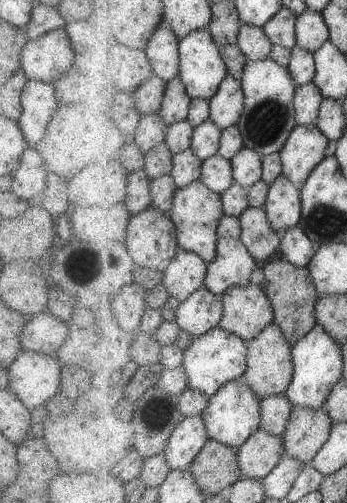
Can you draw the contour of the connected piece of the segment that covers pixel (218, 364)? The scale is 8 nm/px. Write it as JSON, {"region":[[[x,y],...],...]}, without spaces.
{"region":[[[216,327],[209,333],[197,337],[192,346],[184,351],[183,367],[189,376],[189,388],[200,390],[209,397],[214,396],[225,384],[243,380],[249,356],[248,342],[238,334],[222,327]]]}

